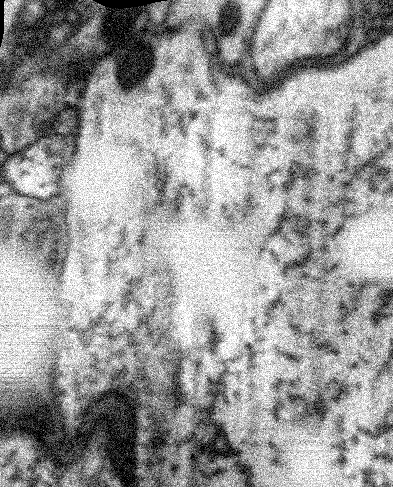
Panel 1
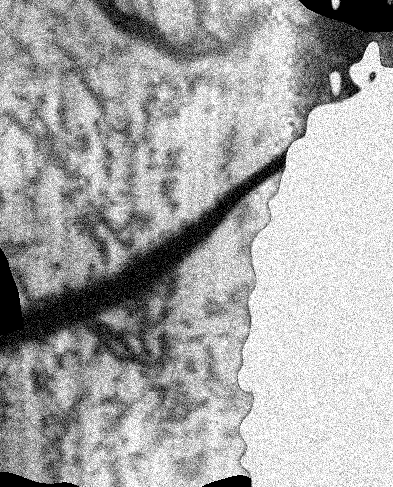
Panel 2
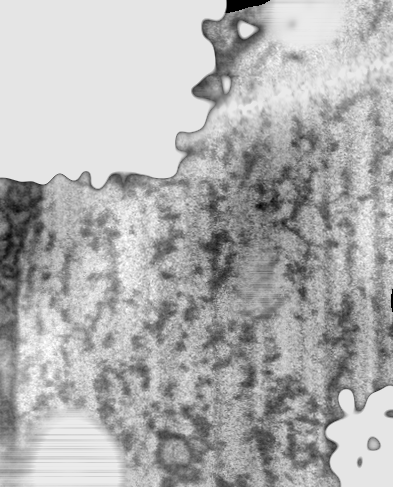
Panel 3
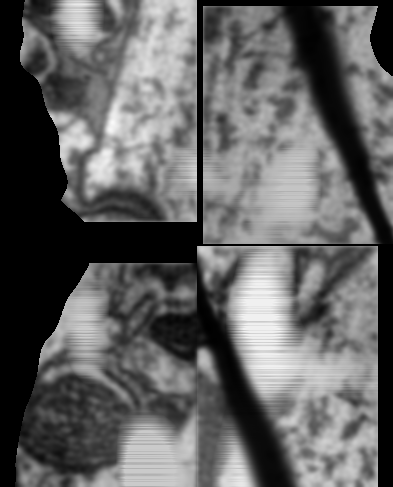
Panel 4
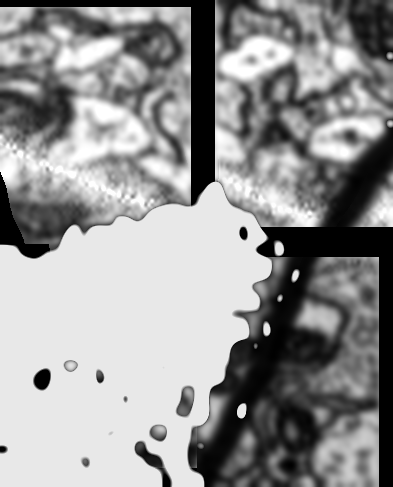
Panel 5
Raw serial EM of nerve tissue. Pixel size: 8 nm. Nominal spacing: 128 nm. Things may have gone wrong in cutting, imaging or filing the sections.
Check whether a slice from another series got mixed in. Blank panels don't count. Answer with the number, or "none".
5

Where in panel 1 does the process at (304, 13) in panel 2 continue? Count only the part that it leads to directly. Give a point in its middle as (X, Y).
(159, 8)

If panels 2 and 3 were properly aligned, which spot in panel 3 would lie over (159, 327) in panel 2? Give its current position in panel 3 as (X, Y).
(188, 369)

